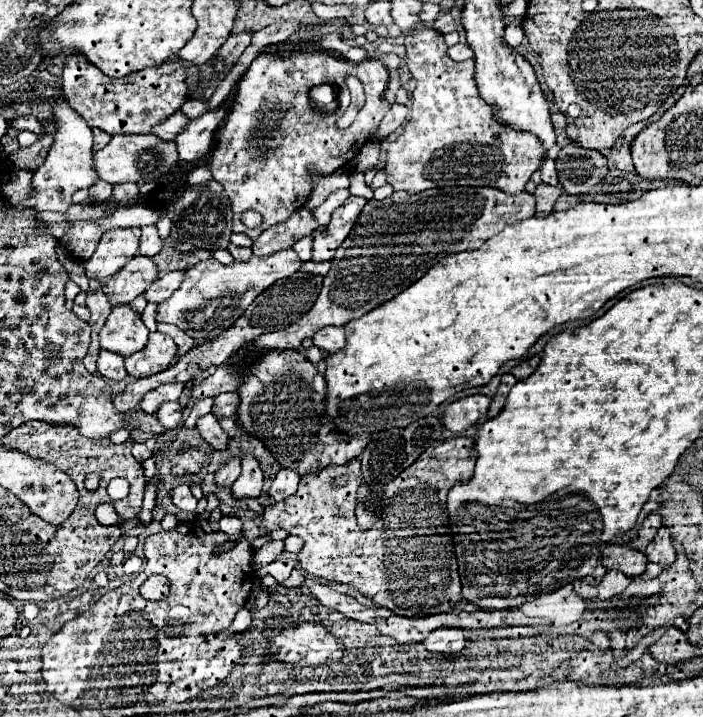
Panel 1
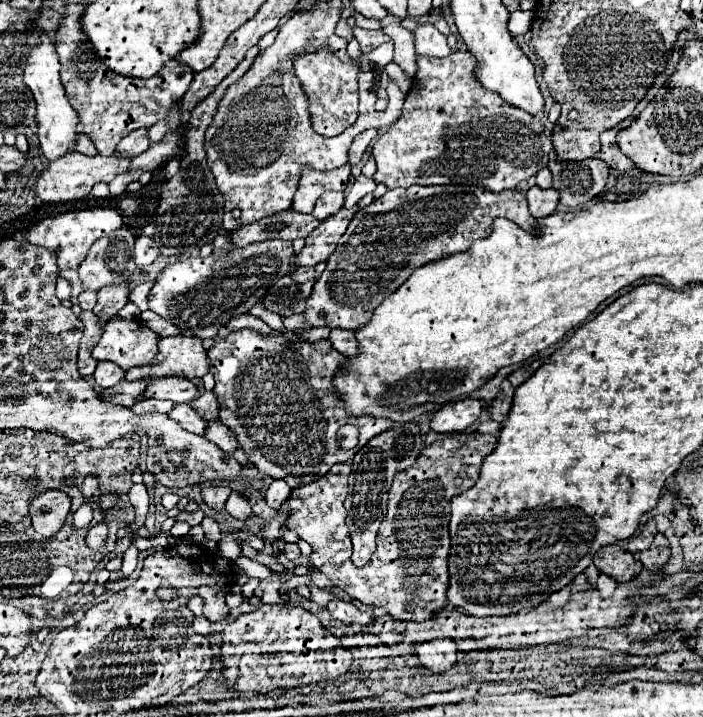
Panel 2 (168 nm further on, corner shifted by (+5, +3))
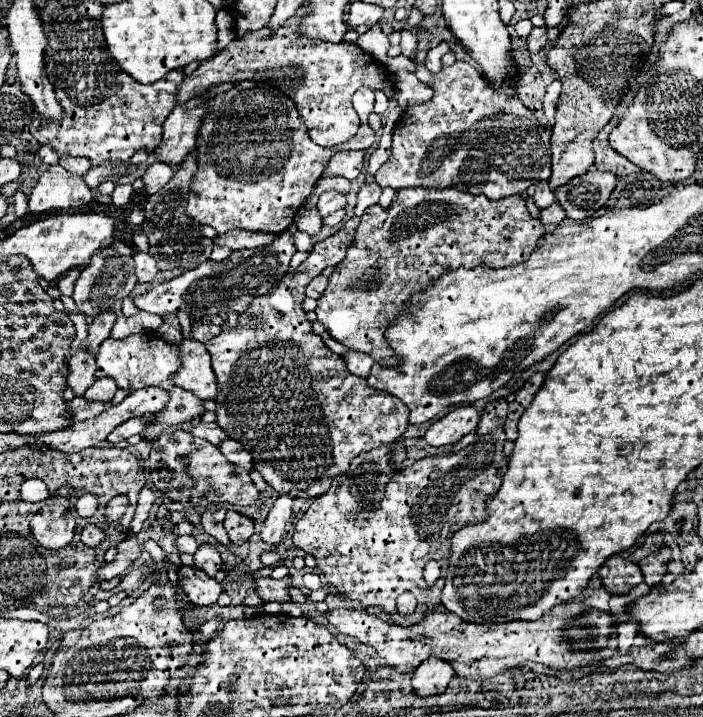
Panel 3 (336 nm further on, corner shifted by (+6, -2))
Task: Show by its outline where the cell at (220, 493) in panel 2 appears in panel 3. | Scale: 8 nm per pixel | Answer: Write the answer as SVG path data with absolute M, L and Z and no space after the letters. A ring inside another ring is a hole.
M218 509L218 511L204 511L202 513L202 527L206 533L210 533L212 537L216 537L216 541L228 545L230 539L228 539L228 533L224 529L224 513L226 509Z

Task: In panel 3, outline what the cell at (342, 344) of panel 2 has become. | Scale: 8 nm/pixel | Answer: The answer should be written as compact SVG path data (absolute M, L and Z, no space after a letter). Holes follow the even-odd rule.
M350 349L342 357L344 357L350 373L354 373L358 377L368 377L368 373L372 369L372 363L374 363L372 357L366 357L366 353L358 353L356 349Z

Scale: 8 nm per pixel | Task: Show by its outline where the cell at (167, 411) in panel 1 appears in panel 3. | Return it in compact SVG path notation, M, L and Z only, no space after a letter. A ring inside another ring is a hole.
M196 423L196 427L190 429L190 433L194 437L200 437L200 439L206 439L214 445L220 445L224 439L226 439L226 433L218 427L218 423Z

